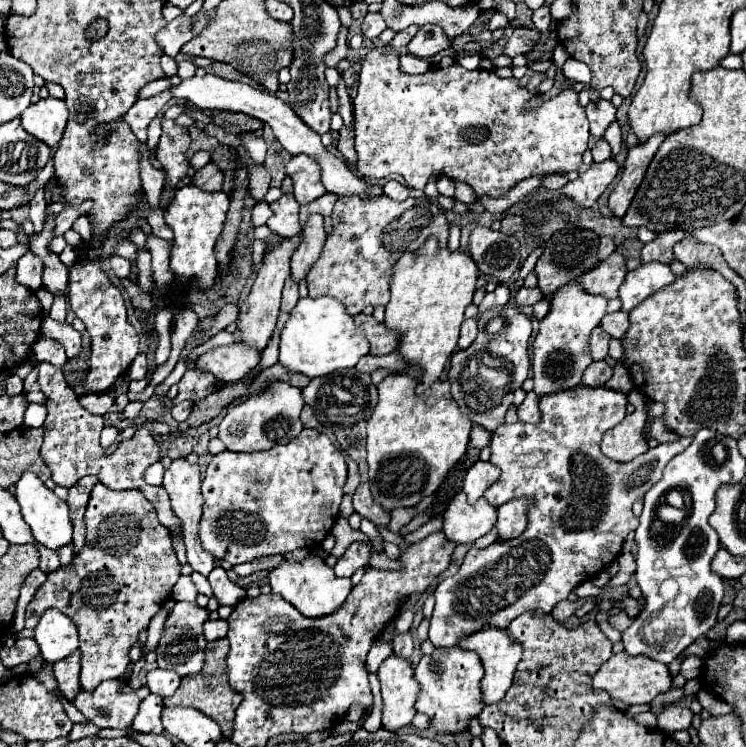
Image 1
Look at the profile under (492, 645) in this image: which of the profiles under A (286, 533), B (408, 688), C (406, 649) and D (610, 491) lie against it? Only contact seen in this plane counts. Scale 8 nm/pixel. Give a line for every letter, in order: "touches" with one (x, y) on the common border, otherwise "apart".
A: apart
B: apart
C: apart
D: touches (481, 630)

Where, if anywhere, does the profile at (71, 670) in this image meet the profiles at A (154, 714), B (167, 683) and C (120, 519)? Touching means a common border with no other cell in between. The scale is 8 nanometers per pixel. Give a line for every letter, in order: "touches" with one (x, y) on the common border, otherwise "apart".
A: apart
B: apart
C: touches (80, 668)

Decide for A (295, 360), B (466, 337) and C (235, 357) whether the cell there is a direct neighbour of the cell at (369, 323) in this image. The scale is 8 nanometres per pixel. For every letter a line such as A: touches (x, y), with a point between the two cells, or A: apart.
A: touches (363, 333)
B: apart
C: apart

